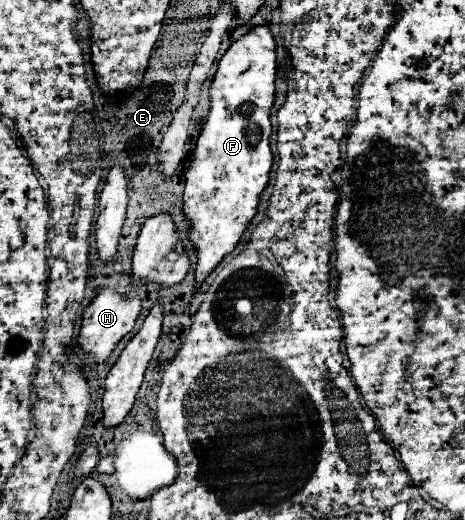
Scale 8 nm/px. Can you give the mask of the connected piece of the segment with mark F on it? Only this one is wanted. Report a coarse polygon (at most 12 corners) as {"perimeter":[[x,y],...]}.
{"perimeter":[[271,24],[223,54],[185,170],[197,288],[257,212]]}

